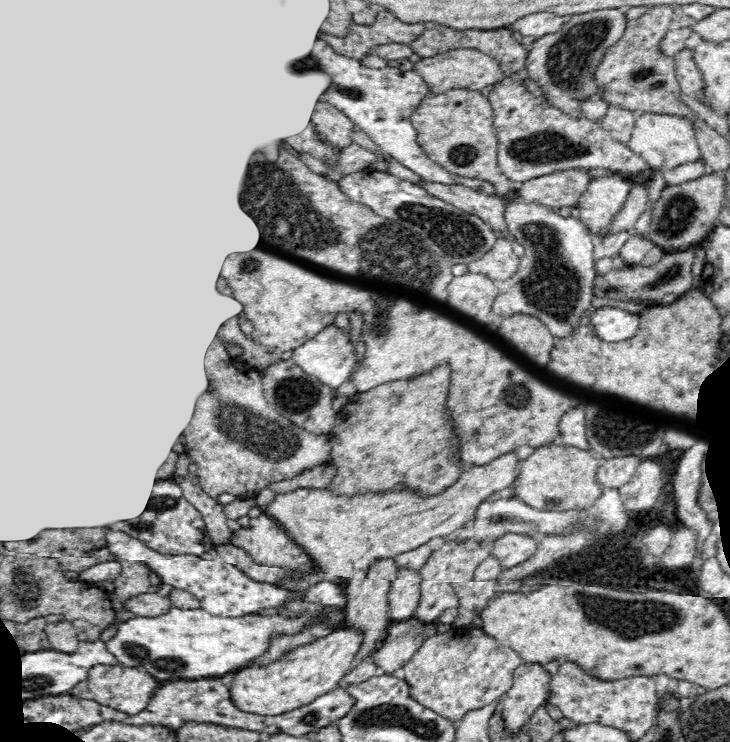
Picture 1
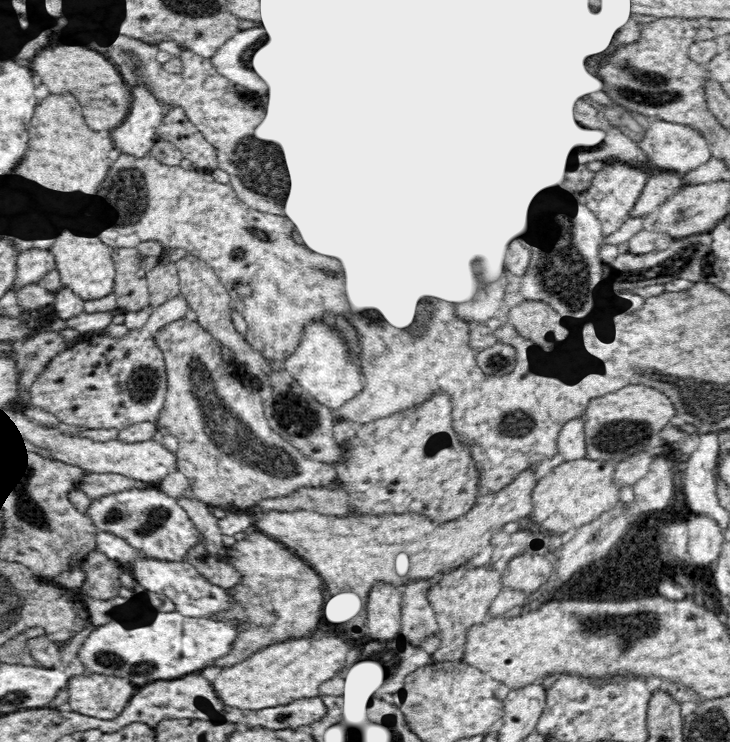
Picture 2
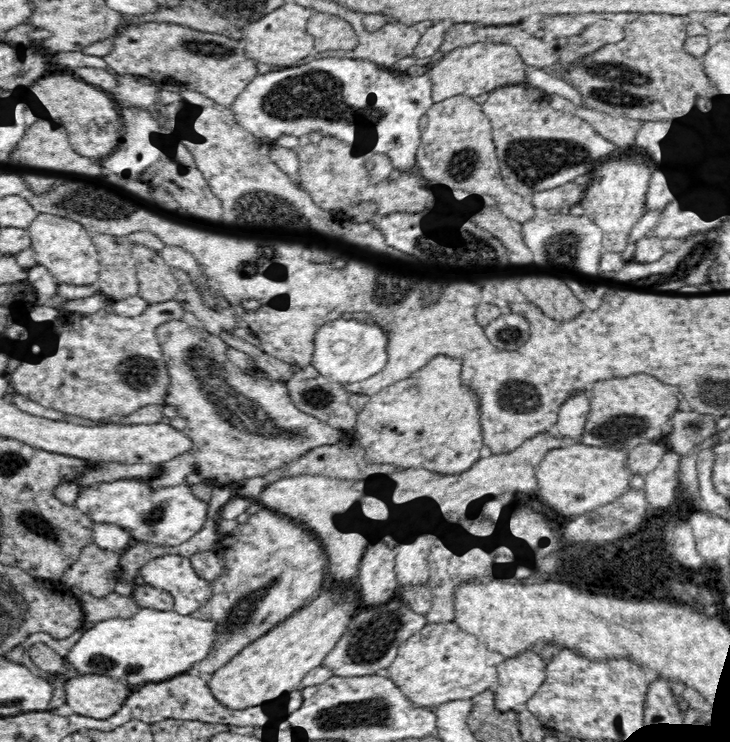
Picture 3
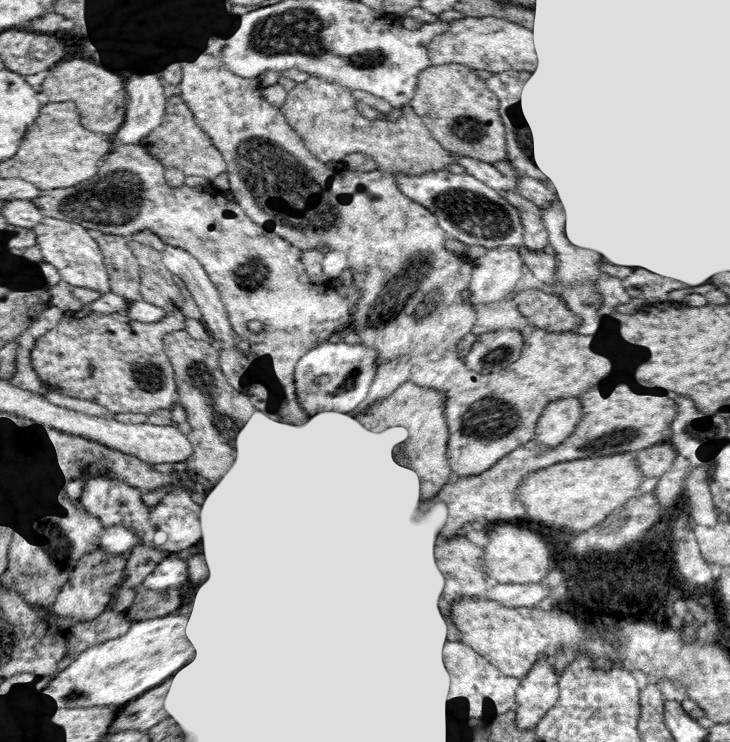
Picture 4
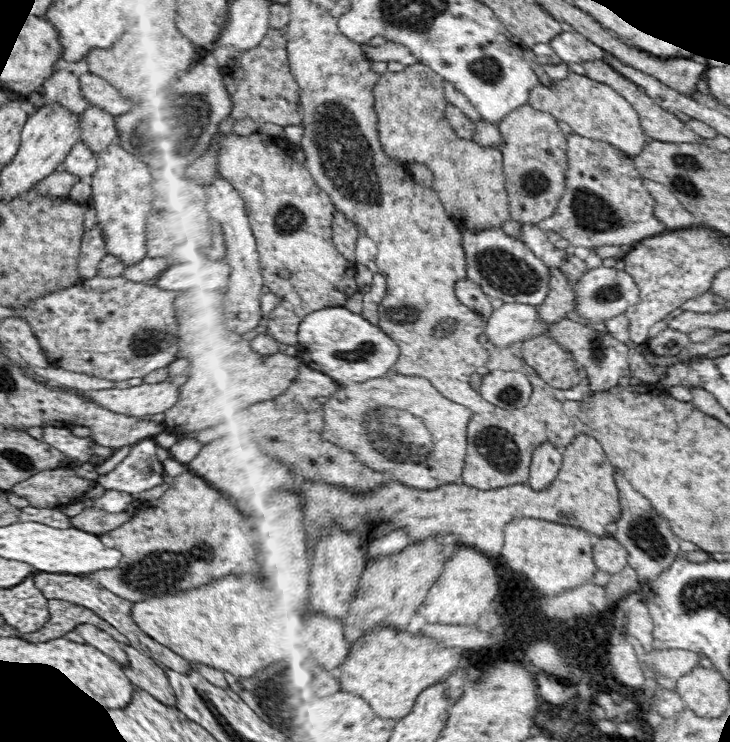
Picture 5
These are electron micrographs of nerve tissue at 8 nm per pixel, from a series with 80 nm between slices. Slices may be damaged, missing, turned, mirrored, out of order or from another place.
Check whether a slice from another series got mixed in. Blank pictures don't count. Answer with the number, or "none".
none

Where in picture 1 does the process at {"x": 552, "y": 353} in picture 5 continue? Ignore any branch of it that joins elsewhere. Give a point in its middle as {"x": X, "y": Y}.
{"x": 531, "y": 343}

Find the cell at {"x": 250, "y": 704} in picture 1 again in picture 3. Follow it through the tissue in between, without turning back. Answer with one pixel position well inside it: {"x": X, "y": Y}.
{"x": 279, "y": 662}

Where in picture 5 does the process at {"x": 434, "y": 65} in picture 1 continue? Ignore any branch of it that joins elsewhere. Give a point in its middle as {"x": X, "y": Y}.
{"x": 596, "y": 110}

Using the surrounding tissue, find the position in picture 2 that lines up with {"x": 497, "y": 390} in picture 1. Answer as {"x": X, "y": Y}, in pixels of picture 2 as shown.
{"x": 499, "y": 424}

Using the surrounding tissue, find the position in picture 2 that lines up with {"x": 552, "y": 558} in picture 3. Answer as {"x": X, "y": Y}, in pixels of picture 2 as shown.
{"x": 552, "y": 579}

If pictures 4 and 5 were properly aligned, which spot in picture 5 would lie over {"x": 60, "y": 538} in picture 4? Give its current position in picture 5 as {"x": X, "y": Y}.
{"x": 27, "y": 458}

